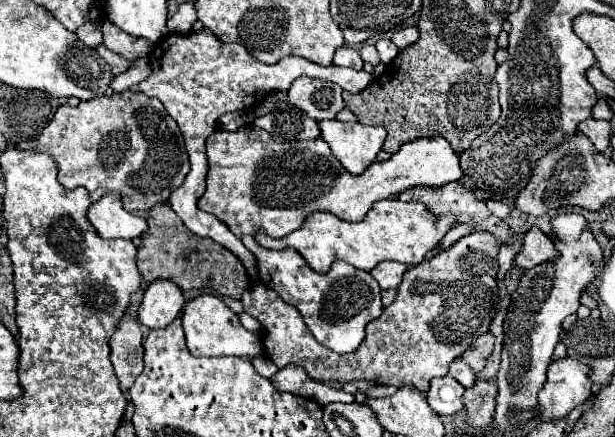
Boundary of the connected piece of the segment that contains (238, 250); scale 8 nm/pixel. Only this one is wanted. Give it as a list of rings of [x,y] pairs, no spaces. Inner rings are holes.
[[[208,28],[190,32],[190,34],[170,34],[164,40],[160,40],[150,54],[150,68],[152,68],[150,76],[138,84],[140,92],[162,100],[166,112],[178,122],[178,128],[184,136],[188,158],[190,158],[190,172],[184,178],[182,186],[176,188],[176,192],[172,192],[172,196],[168,198],[168,204],[180,216],[180,220],[188,230],[192,230],[196,236],[212,238],[220,246],[228,248],[244,264],[246,272],[258,278],[256,258],[240,242],[240,238],[236,238],[222,220],[218,220],[208,212],[202,212],[196,206],[198,198],[206,190],[206,184],[204,184],[206,170],[208,170],[206,146],[204,146],[206,138],[216,130],[216,122],[222,114],[236,112],[236,110],[250,110],[258,106],[270,92],[288,90],[290,84],[300,76],[328,80],[348,92],[360,92],[374,80],[374,74],[368,74],[364,70],[354,70],[354,68],[340,68],[334,64],[320,66],[298,56],[288,56],[270,66],[250,56],[246,48],[238,42],[234,44],[220,42]]]

